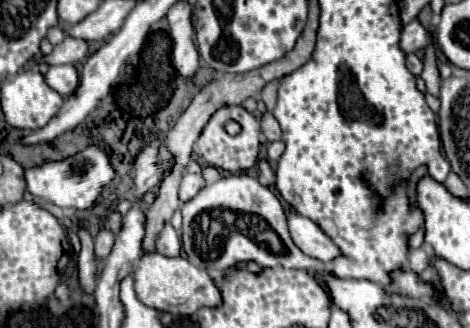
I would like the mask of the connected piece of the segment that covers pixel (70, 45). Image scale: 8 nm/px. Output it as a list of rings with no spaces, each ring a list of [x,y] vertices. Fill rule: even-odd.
[[[65,36],[65,40],[57,46],[53,46],[53,52],[43,56],[41,62],[53,66],[53,64],[75,64],[85,60],[87,56],[87,42],[85,40],[71,40],[71,36]]]

